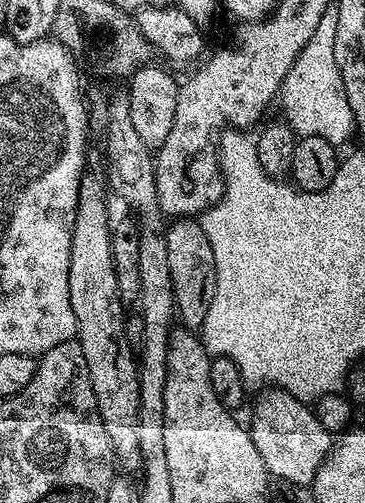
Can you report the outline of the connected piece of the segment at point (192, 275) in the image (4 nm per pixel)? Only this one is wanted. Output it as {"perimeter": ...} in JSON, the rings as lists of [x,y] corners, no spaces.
{"perimeter":[[[181,217],[168,224],[165,240],[167,241],[167,265],[171,268],[173,296],[177,302],[177,313],[182,323],[189,329],[200,329],[207,321],[207,309],[211,309],[211,301],[215,297],[217,270],[215,269],[215,253],[211,253],[211,241],[207,241],[207,233],[200,222],[191,217]]]}

